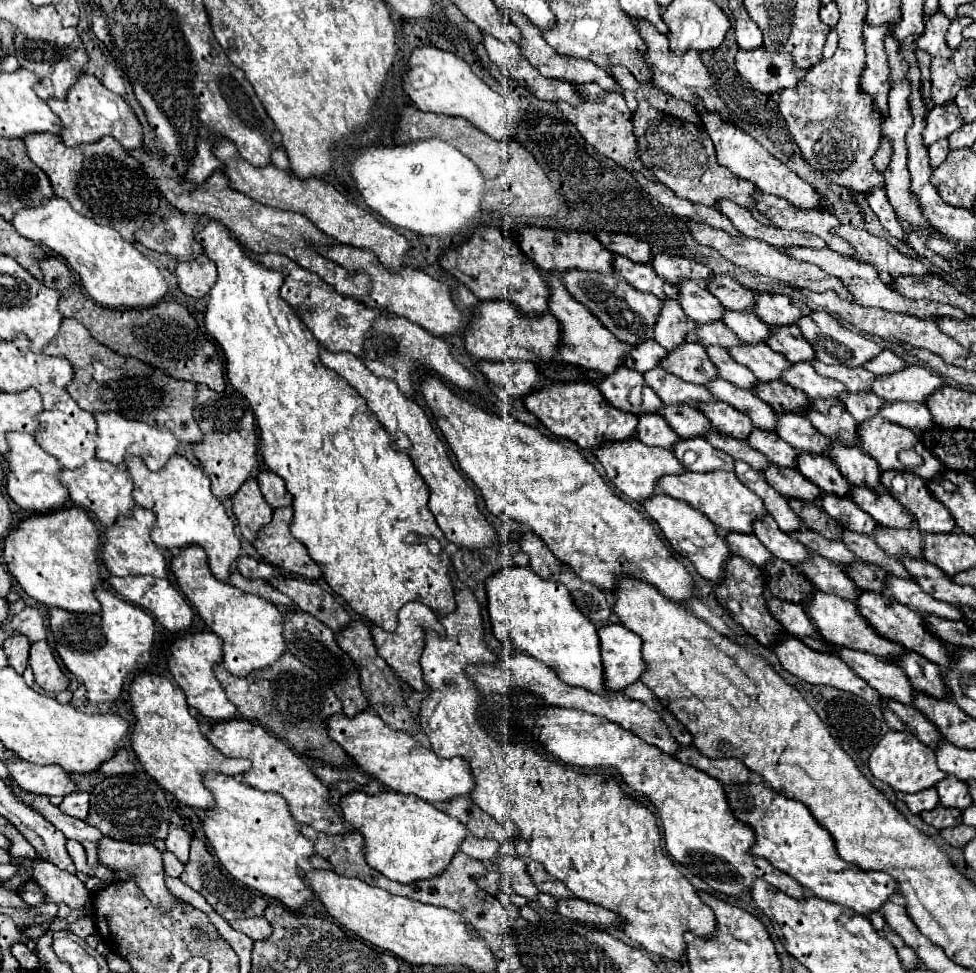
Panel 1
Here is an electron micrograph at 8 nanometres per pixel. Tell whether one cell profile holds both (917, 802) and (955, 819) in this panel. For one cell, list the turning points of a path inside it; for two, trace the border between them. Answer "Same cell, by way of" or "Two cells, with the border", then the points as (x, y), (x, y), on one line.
Two cells, with the border (920, 814), (923, 811), (935, 809), (935, 807), (937, 807), (937, 805), (940, 804)

